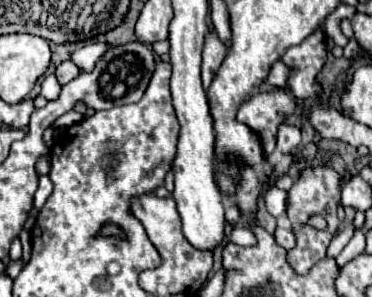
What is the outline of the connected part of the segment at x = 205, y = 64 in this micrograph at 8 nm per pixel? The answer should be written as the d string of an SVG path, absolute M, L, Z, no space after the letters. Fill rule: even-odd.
M210 31L206 35L206 43L204 43L204 53L202 53L202 83L204 89L210 87L214 73L218 71L218 67L222 65L224 57L226 57L226 45L218 39L216 31Z

